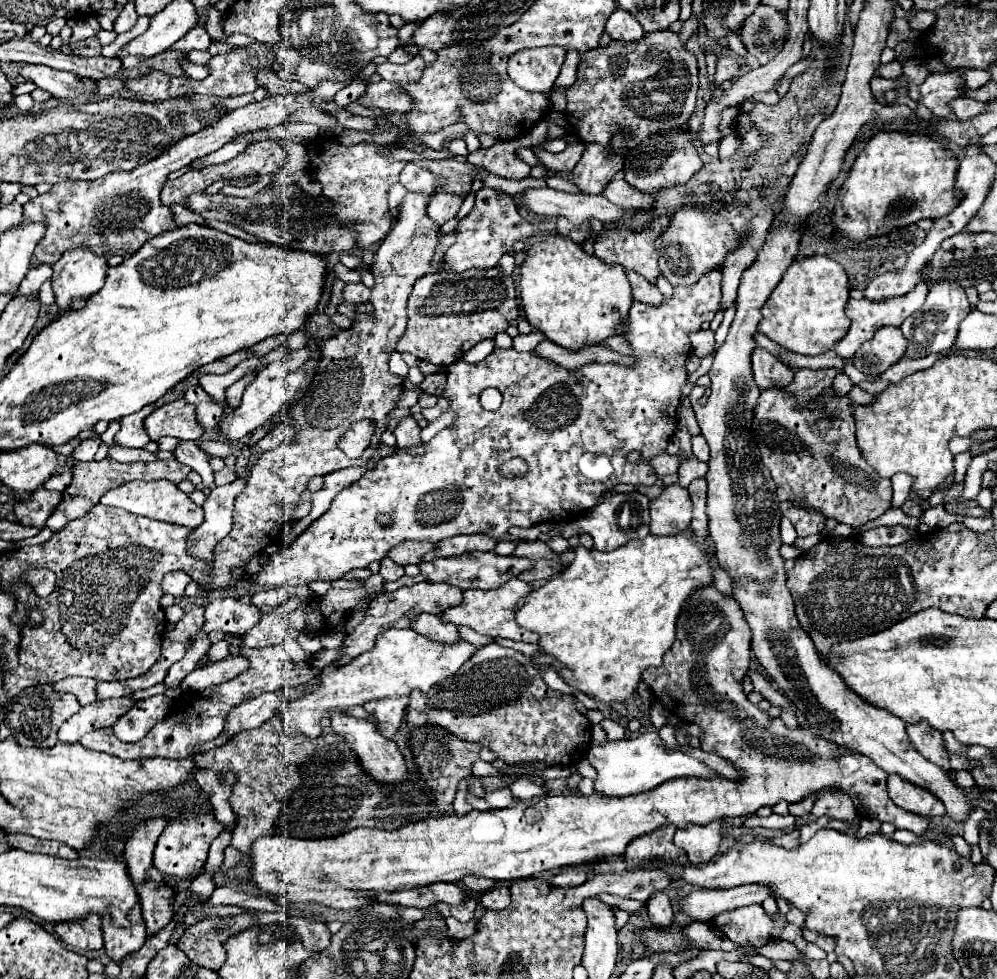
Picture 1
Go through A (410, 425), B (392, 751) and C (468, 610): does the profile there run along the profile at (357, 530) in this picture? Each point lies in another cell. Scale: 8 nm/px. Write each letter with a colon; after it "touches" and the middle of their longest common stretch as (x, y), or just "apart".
A: touches (413, 452)
B: apart
C: apart

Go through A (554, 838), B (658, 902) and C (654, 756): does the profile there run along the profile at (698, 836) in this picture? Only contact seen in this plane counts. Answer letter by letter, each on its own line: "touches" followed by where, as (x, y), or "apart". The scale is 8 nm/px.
A: touches (700, 824)
B: apart
C: apart

